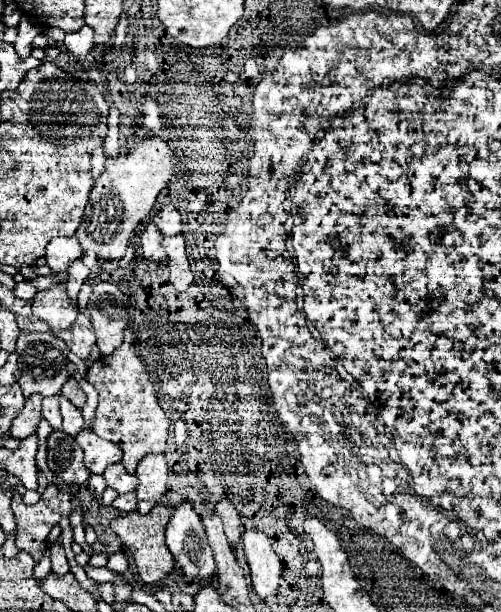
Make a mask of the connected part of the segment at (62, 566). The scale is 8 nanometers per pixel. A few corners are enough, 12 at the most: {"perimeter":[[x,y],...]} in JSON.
{"perimeter":[[62,537],[50,545],[52,571],[56,575],[68,573]]}

